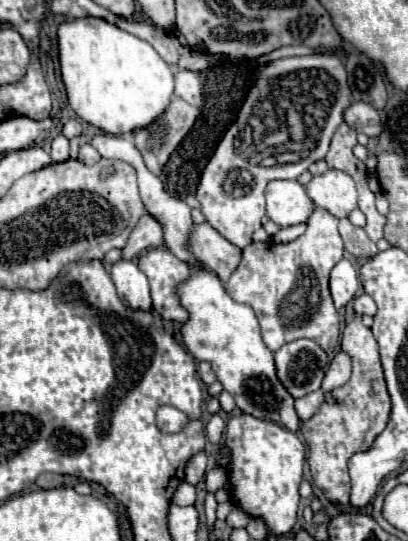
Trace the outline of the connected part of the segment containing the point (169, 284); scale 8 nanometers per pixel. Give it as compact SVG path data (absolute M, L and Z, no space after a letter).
M165 246L151 248L139 256L139 268L149 278L153 310L161 314L163 320L185 322L189 320L189 312L181 306L177 286L189 280L191 268L177 260Z

